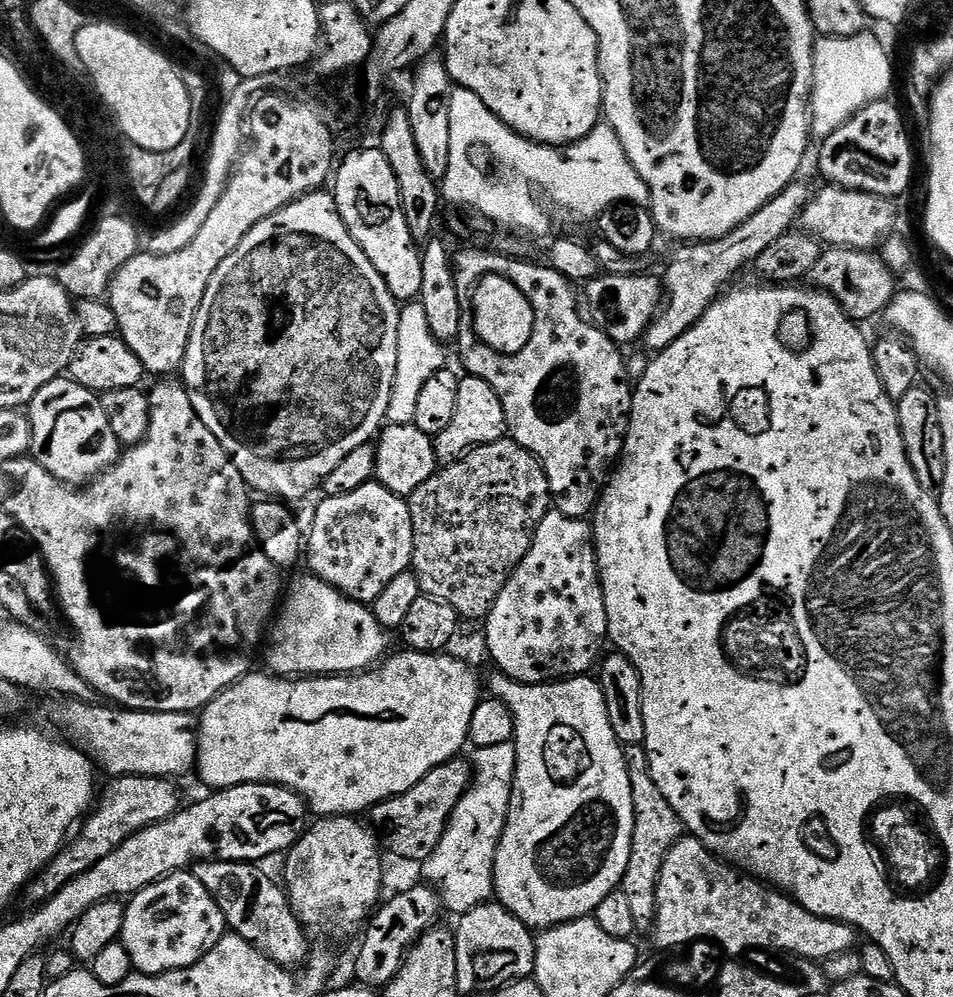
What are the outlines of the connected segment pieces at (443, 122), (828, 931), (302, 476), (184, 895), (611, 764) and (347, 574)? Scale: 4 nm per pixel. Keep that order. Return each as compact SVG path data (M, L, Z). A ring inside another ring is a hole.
M433 54L415 65L416 77L412 80L412 93L408 96L406 111L410 118L410 130L414 130L414 142L426 174L437 182L443 181L450 170L450 94L454 87L448 68L439 55Z
M691 834L681 835L680 840L669 850L662 862L656 887L655 932L655 947L660 950L680 950L683 949L683 944L692 944L695 940L713 940L727 955L737 958L743 957L743 952L752 952L755 948L773 948L776 952L793 952L804 960L817 962L853 951L857 947L858 939L856 929L851 928L849 924L839 924L836 920L827 920L810 914L792 897L715 856L697 836Z
M328 190L300 196L293 204L287 204L282 210L270 214L270 218L258 222L258 226L254 226L254 230L250 230L250 234L238 242L238 250L234 250L234 254L230 254L230 258L226 258L226 262L214 270L214 278L210 278L210 286L206 286L202 306L194 318L190 342L186 346L182 383L188 389L198 418L202 418L210 434L222 442L234 466L238 466L238 474L242 474L253 493L260 492L256 494L279 498L284 502L303 501L315 488L317 491L323 485L330 470L334 470L334 466L338 466L338 462L342 462L350 450L358 450L358 446L369 443L381 431L388 414L394 374L398 366L400 308L401 305L390 294L382 274L374 270L362 246L358 246L350 230L346 230L346 222L342 222L336 209L336 197Z
M181 870L154 881L127 901L119 943L123 944L126 954L130 954L130 962L137 973L157 976L179 968L189 968L202 959L225 934L224 915L222 910L218 910L218 902L214 902L206 886L198 882L195 874Z
M499 670L493 671L493 673L493 676L486 680L487 691L489 688L492 691L489 693L495 699L501 700L510 710L516 727L514 737L516 777L512 783L512 801L508 811L508 821L504 827L494 862L495 899L506 910L510 910L510 914L514 914L514 918L518 918L525 926L533 930L547 930L571 920L591 917L595 913L596 907L601 905L602 898L606 898L606 894L617 891L623 885L626 862L630 862L630 846L634 834L634 794L630 794L630 774L626 770L624 748L610 726L606 698L602 694L599 683L588 674L558 680L550 684L519 684Z
M369 482L358 486L358 490L350 490L350 494L338 494L337 496L324 496L321 504L315 505L316 513L314 514L314 526L311 532L306 536L306 564L310 567L311 575L316 576L322 582L326 582L330 586L334 586L343 596L349 596L351 600L357 600L359 604L370 606L378 598L378 594L382 594L382 590L386 590L386 586L393 578L398 578L398 574L409 571L412 566L412 551L414 550L414 530L412 529L412 519L410 518L410 510L408 509L408 501L405 497L396 496L390 490L386 490L386 486L382 486L378 482Z

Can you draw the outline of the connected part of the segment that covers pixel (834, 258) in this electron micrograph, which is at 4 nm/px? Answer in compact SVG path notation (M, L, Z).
M825 247L806 278L811 287L827 292L852 320L863 322L881 315L898 291L897 277L875 251L863 248Z

